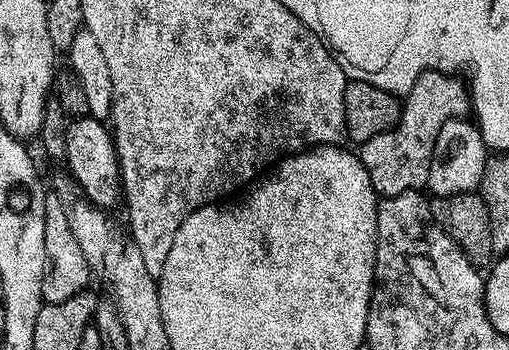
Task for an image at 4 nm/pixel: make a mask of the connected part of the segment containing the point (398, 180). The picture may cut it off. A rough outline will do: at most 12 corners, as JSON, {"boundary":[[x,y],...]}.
{"boundary":[[426,71],[400,121],[359,146],[381,198],[423,190],[446,123],[470,113],[459,76]]}

